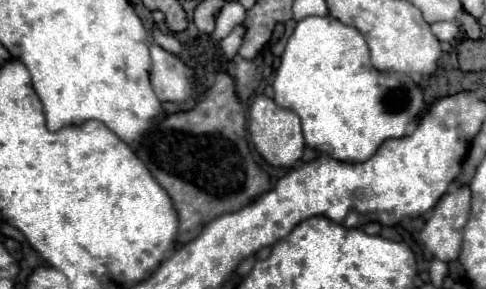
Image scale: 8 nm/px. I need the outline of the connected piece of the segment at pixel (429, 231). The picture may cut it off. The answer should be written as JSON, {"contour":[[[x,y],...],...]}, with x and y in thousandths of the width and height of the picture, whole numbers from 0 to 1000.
{"contour":[[[967,654],[918,668],[889,730],[889,751],[868,792],[868,834],[889,882],[914,910],[942,896],[951,855],[951,785],[967,744]]]}

